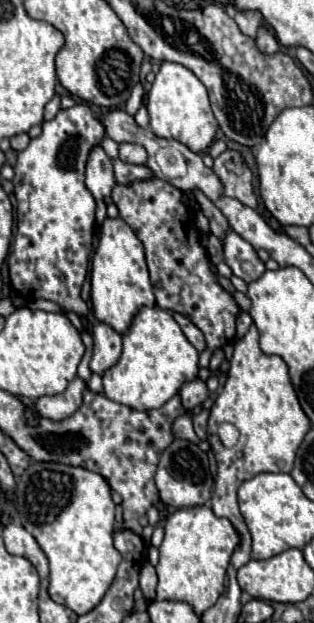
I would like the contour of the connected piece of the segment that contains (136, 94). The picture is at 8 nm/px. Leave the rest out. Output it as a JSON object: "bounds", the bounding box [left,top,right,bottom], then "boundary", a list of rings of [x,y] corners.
{"bounds":[126,84,144,114],"boundary":[[[136,84],[134,90],[132,90],[132,94],[130,94],[130,98],[128,98],[128,102],[126,102],[126,112],[128,114],[136,114],[138,112],[138,108],[142,104],[142,94],[144,94],[142,84]]]}

